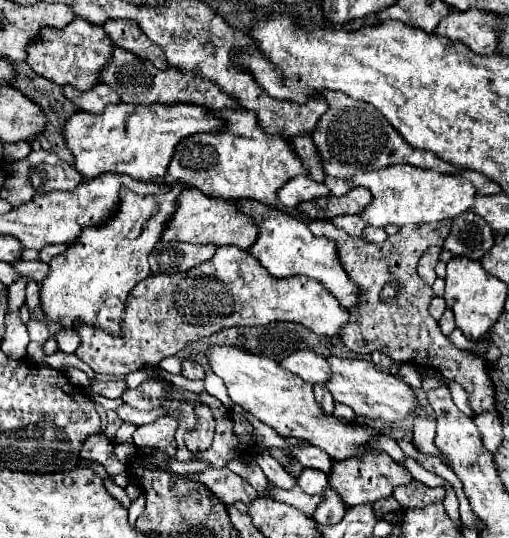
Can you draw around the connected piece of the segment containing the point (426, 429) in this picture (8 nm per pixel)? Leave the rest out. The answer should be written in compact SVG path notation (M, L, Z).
M422 411L414 419L414 439L412 439L412 443L414 443L418 453L436 455L447 465L447 460L442 453L434 447L434 431L436 431L436 419L432 417L432 413Z

